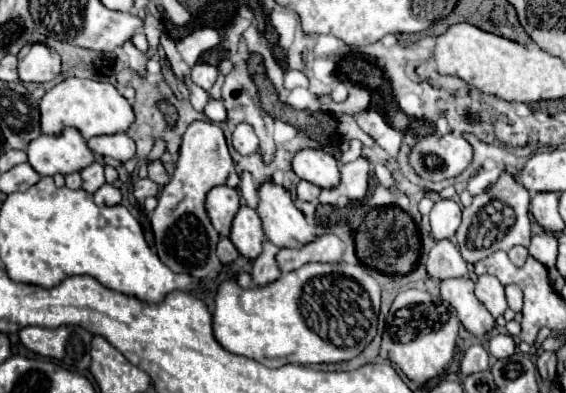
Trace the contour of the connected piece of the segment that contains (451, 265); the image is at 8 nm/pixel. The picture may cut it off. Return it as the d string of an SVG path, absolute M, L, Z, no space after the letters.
M450 239L436 241L436 245L428 253L426 269L432 279L448 279L448 277L468 275L468 263L462 259L460 249Z

